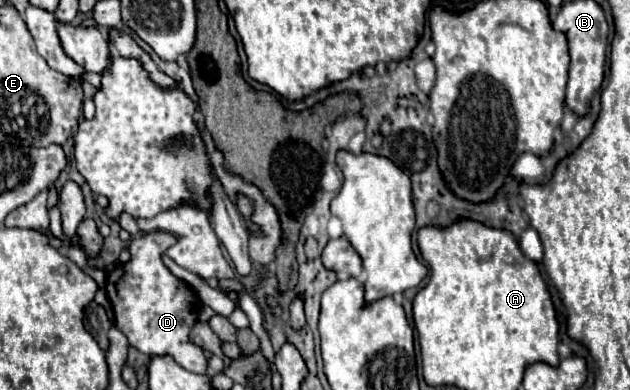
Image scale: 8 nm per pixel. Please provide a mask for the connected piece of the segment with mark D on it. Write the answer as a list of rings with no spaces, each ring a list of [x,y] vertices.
[[[165,231],[145,233],[131,241],[129,263],[119,263],[107,275],[107,297],[115,311],[115,325],[127,335],[129,345],[147,355],[171,355],[191,373],[205,373],[209,363],[203,347],[189,339],[193,325],[199,319],[199,295],[163,265],[163,251],[177,243],[177,237]]]

